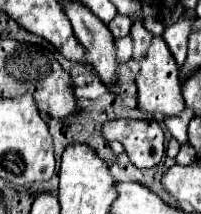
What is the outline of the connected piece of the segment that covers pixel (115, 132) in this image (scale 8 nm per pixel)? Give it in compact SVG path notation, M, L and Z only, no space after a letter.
M107 121L101 135L105 141L119 141L135 167L153 167L163 159L163 131L155 121Z

